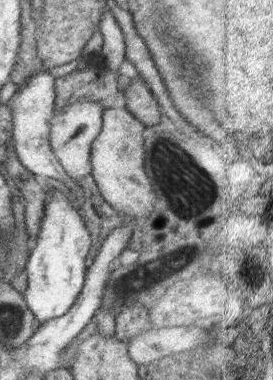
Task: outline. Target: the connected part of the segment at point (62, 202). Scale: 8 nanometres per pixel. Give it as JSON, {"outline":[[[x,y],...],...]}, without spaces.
{"outline":[[[50,188],[50,192],[40,223],[39,237],[31,248],[25,265],[28,286],[23,293],[24,301],[40,325],[65,315],[77,302],[77,297],[84,288],[87,274],[85,259],[91,247],[89,230],[71,204],[69,196],[55,188]]]}

